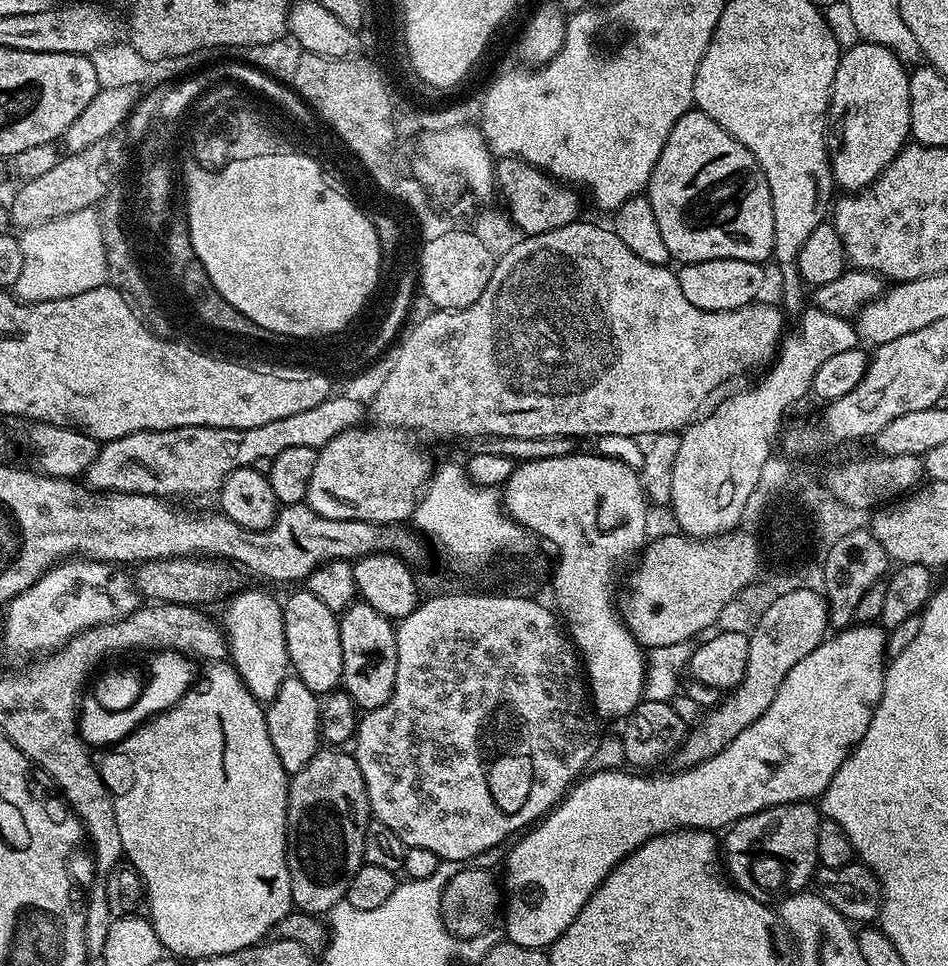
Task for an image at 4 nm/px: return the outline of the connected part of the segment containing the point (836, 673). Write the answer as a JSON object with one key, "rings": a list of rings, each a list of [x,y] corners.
{"rings":[[[853,623],[851,626],[839,629],[835,634],[829,635],[814,650],[810,650],[810,654],[806,654],[806,658],[802,658],[802,662],[798,662],[798,666],[794,666],[794,670],[790,670],[790,674],[786,674],[786,682],[782,682],[782,686],[778,686],[778,694],[774,694],[774,702],[770,702],[770,707],[766,709],[766,714],[762,714],[762,718],[758,718],[758,722],[746,726],[746,730],[742,730],[742,734],[738,734],[738,738],[734,738],[734,742],[730,742],[726,746],[726,750],[714,754],[714,758],[710,758],[701,764],[696,764],[692,768],[676,770],[673,776],[648,776],[652,774],[633,774],[631,771],[628,771],[629,773],[624,772],[625,770],[609,770],[607,772],[589,771],[583,778],[577,779],[572,787],[568,789],[568,795],[547,816],[543,817],[539,823],[529,827],[515,841],[517,844],[509,852],[506,852],[506,855],[503,857],[504,880],[502,876],[502,892],[504,897],[502,900],[502,924],[504,920],[504,932],[508,935],[505,937],[518,946],[541,950],[551,949],[553,942],[564,933],[566,926],[570,926],[570,922],[574,922],[574,918],[578,918],[582,906],[586,906],[586,902],[592,897],[594,890],[598,890],[598,886],[602,881],[620,865],[620,861],[626,859],[633,850],[644,845],[647,840],[652,840],[656,836],[662,836],[666,832],[678,832],[685,828],[698,828],[701,830],[717,830],[716,828],[720,828],[719,830],[724,830],[735,824],[737,820],[746,818],[750,814],[758,814],[770,806],[782,806],[783,804],[793,804],[794,802],[812,802],[817,798],[823,797],[824,791],[830,786],[834,774],[838,774],[844,759],[858,746],[858,742],[862,742],[862,738],[870,726],[870,718],[874,718],[874,710],[884,693],[885,671],[885,629],[877,626],[875,623]]]}

